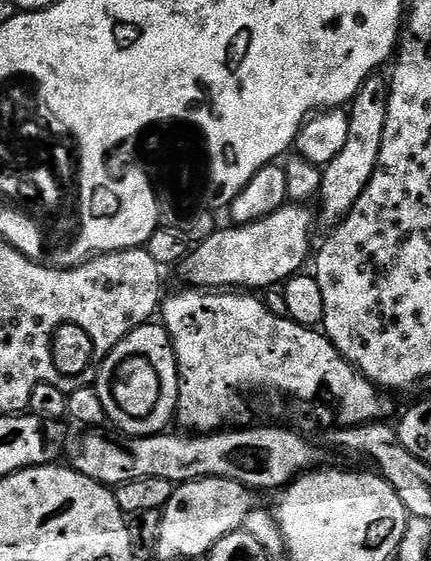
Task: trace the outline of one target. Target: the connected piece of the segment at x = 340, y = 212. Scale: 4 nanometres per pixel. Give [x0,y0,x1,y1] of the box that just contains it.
[318,74,389,230]

